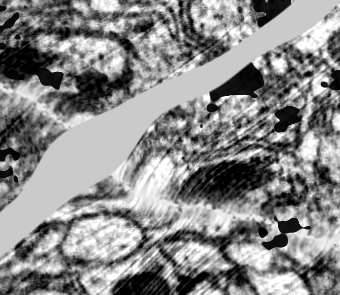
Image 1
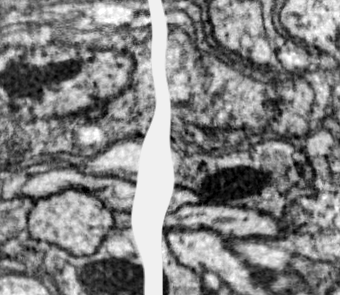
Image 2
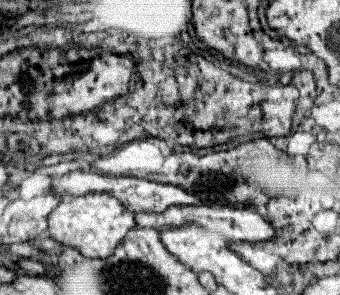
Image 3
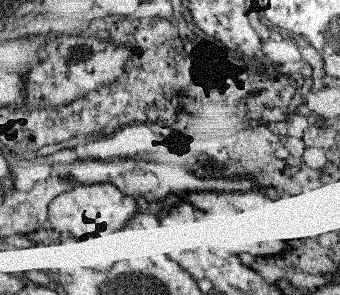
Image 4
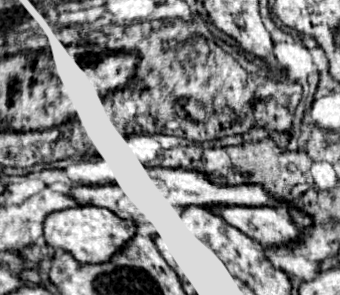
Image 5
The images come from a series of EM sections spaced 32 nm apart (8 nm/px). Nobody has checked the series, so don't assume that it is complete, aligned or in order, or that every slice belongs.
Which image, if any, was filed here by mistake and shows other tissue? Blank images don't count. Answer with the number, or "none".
none

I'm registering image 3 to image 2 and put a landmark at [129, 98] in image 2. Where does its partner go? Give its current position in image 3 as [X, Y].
[135, 98]

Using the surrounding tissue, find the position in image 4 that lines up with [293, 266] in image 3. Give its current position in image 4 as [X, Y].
[294, 277]

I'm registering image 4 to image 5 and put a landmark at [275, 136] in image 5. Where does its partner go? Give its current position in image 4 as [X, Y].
[268, 126]

